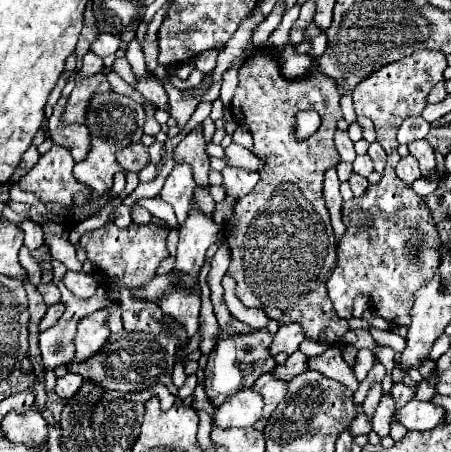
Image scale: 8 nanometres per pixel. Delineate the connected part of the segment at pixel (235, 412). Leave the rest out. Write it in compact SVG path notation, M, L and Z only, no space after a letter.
M240 390L214 412L214 424L218 428L248 428L262 414L262 398L256 390Z

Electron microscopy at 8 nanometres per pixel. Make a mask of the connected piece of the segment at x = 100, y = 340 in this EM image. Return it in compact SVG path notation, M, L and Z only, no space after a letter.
M98 310L94 314L90 314L88 318L80 320L78 324L78 334L74 338L76 344L76 358L74 360L84 360L90 358L92 354L96 354L96 350L100 350L104 346L104 342L108 340L108 310Z

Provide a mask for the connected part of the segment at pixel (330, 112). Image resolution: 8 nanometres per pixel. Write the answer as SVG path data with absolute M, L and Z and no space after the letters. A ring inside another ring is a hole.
M264 52L260 56L248 58L242 64L242 68L238 70L238 80L240 82L232 98L232 116L240 126L250 130L254 142L252 152L264 162L264 168L258 170L260 180L254 190L236 202L232 218L222 226L226 244L232 254L228 276L236 280L234 292L246 308L262 308L268 318L280 324L300 324L308 340L334 344L350 330L350 326L346 320L336 316L332 300L326 294L326 280L332 276L338 260L338 244L322 196L322 182L324 172L340 162L340 154L334 148L332 140L336 122L338 118L342 118L340 92L336 90L336 84L332 84L332 78L320 74L320 70L314 70L308 80L286 80L280 74L278 62L274 58L268 58L268 54ZM300 110L314 110L322 116L322 126L314 136L306 140L296 138L296 112Z

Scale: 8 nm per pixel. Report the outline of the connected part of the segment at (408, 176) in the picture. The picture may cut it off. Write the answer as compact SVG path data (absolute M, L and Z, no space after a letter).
M406 156L406 158L402 158L400 162L398 162L398 166L396 166L396 174L398 174L398 178L402 178L408 186L414 182L414 180L418 180L420 178L420 168L418 168L418 162L416 162L416 158L414 156Z

